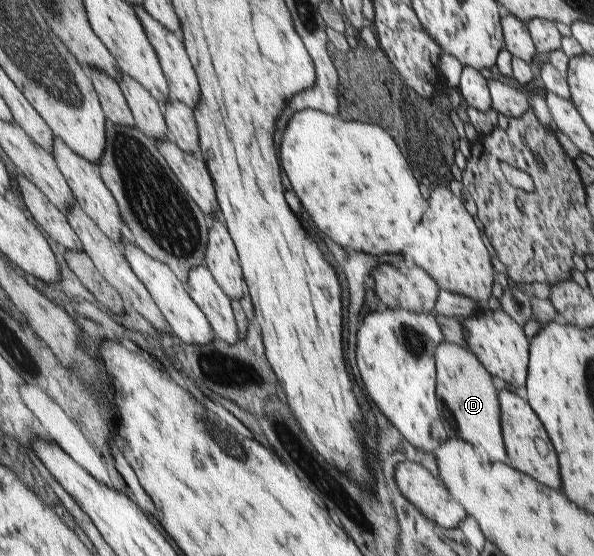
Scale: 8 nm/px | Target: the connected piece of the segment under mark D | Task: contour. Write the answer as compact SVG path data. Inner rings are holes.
M445 341L435 348L434 368L436 406L447 438L463 439L475 445L482 453L487 453L489 461L507 463L508 457L504 450L503 431L499 421L497 393L488 370L467 347Z

